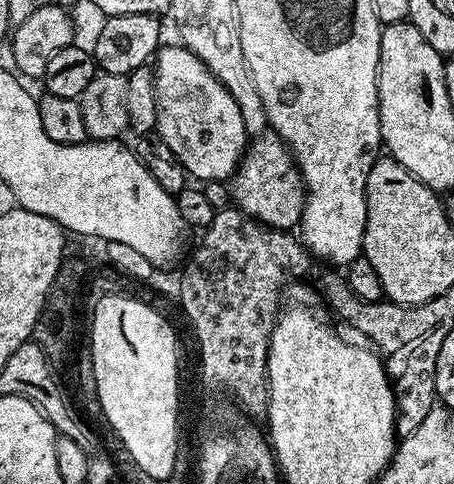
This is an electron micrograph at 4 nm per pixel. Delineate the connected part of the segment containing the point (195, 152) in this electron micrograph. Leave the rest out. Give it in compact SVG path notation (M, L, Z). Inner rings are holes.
M161 45L154 55L155 62L158 104L155 133L159 141L166 143L193 179L201 178L204 184L210 181L227 183L239 168L250 141L234 96L222 88L218 79L185 46Z

